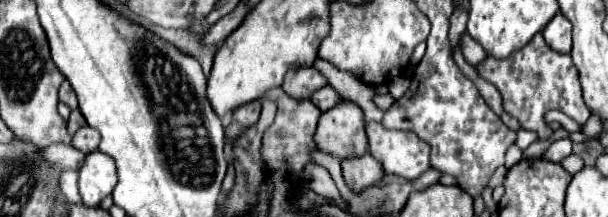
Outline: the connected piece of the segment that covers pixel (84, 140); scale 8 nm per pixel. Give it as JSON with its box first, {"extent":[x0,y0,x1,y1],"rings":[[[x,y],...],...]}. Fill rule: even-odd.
{"extent":[72,125,100,155],"rings":[[[88,125],[82,127],[80,131],[76,131],[76,135],[72,137],[72,145],[74,145],[80,153],[84,153],[84,155],[96,151],[96,149],[98,149],[98,143],[100,143],[98,131],[92,129],[92,127],[88,127]]]}

